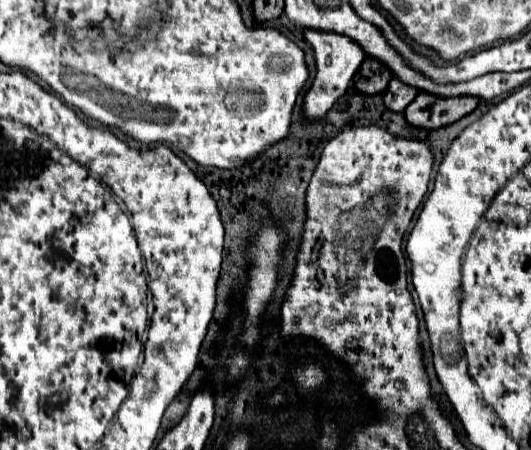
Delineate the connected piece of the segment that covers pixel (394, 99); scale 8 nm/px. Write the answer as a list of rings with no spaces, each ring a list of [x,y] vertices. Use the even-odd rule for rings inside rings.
[[[392,78],[384,94],[384,104],[394,112],[402,112],[412,102],[412,98],[416,98],[416,94],[418,90],[414,90],[414,86],[404,84],[400,78]]]

